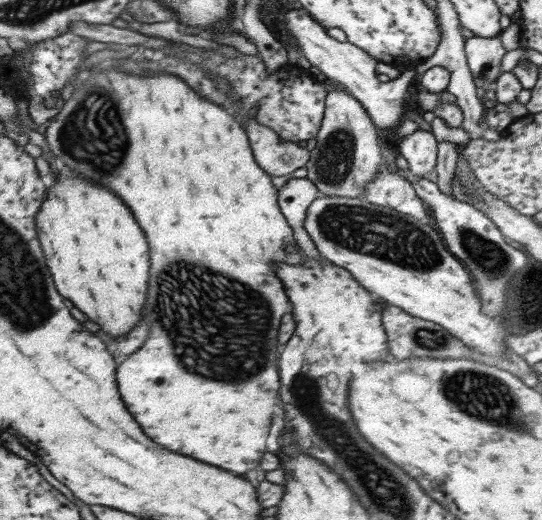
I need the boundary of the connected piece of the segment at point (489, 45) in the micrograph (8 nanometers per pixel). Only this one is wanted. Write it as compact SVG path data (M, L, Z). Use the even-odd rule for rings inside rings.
M501 35L496 37L472 36L464 40L464 53L476 87L488 89L501 73L500 59L506 52Z

